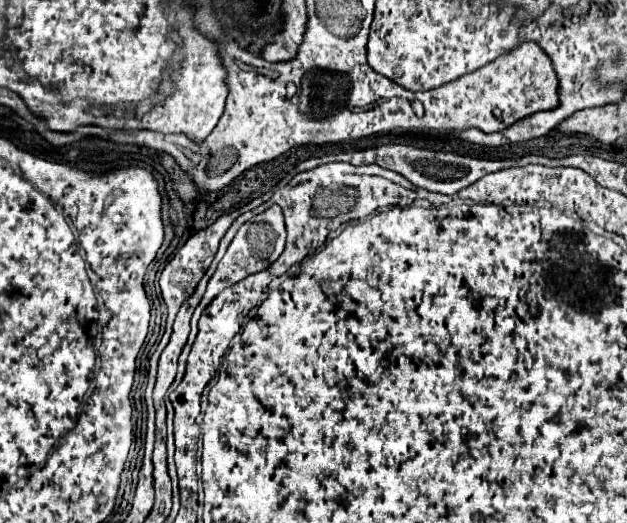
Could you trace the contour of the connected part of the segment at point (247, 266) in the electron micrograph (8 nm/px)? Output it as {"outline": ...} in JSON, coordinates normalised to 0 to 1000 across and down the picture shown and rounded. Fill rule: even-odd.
{"outline":[[[431,394],[427,402],[421,402],[418,409],[405,413],[402,421],[396,421],[392,428],[383,432],[383,440],[376,444],[370,467],[364,470],[357,493],[351,497],[341,528],[335,532],[332,539],[332,551],[329,551],[329,562],[322,570],[322,577],[316,581],[309,604],[306,604],[306,635],[313,635],[313,612],[319,608],[322,593],[344,570],[344,562],[351,562],[357,551],[389,535],[392,528],[405,524],[405,520],[415,520],[415,516],[424,516],[453,478],[453,459],[456,459],[456,436],[453,436],[453,413],[450,413],[450,398],[447,394]]]}

